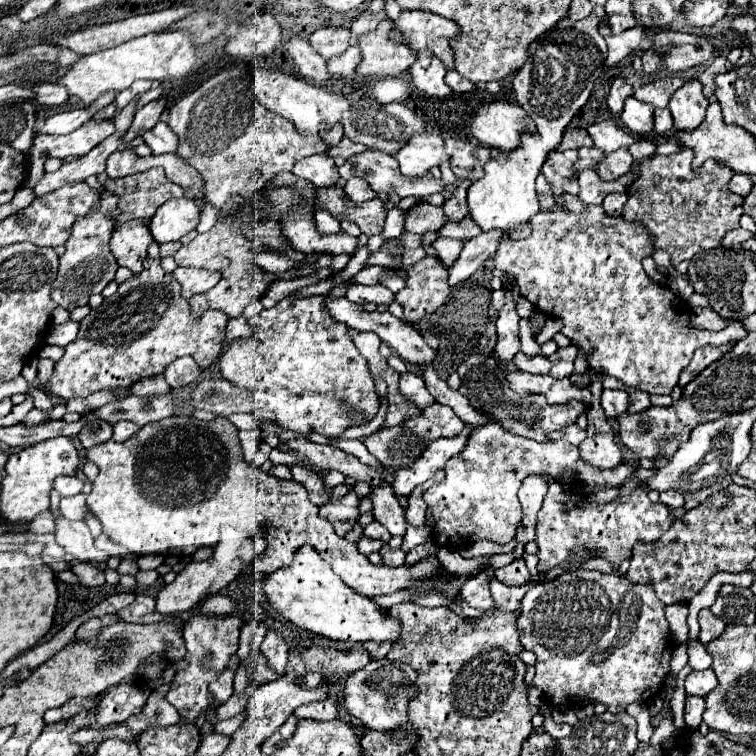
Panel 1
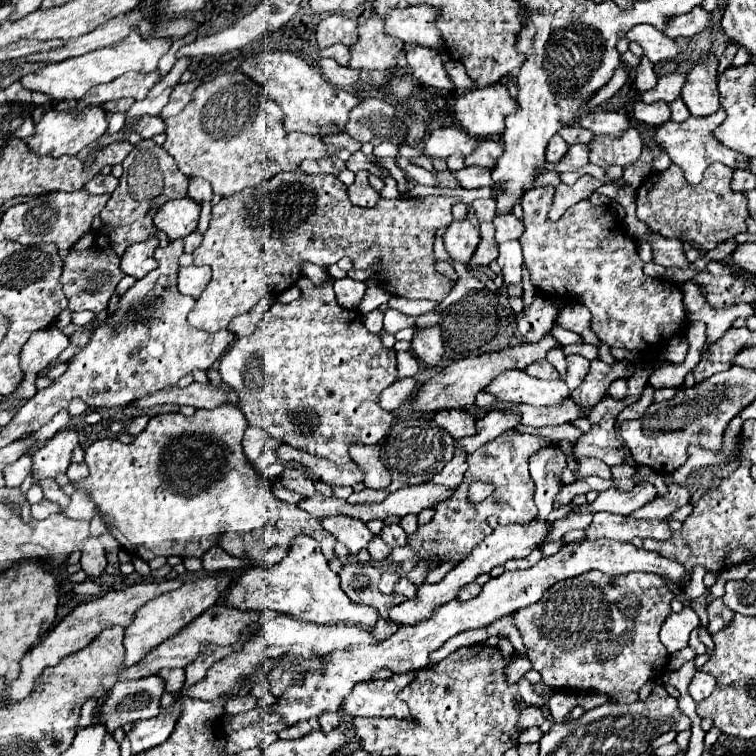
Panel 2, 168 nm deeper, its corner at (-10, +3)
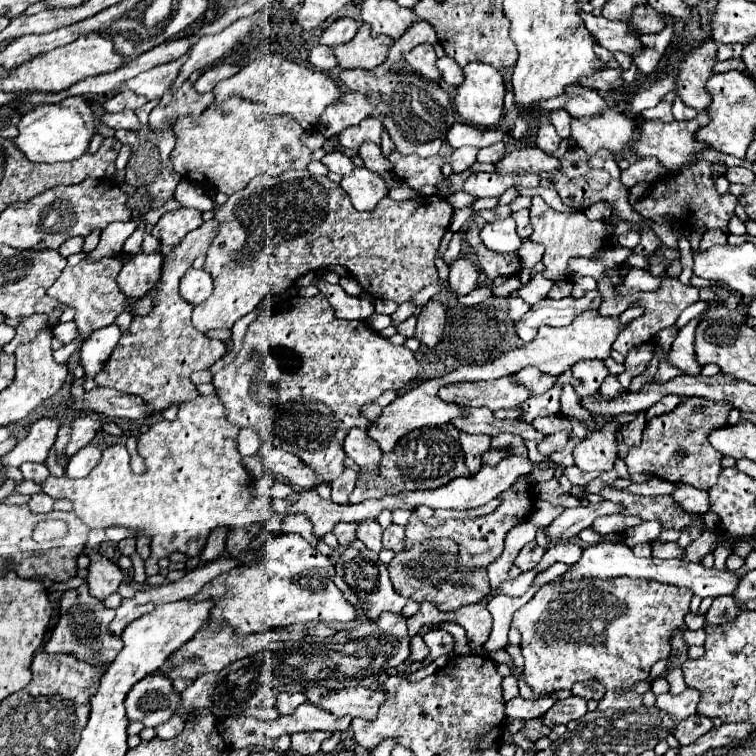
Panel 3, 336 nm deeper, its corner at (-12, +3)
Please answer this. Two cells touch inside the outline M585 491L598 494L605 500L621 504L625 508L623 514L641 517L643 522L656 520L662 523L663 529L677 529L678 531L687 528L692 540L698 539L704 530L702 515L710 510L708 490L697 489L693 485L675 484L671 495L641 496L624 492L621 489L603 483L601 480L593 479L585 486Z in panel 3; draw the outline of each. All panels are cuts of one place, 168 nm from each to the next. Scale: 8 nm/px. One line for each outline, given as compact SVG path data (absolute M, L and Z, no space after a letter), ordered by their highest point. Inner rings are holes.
M593 479L588 485L585 486L585 491L593 494L598 494L604 497L605 500L612 501L616 504L621 504L625 508L623 514L630 516L641 517L643 522L656 520L662 523L663 529L677 529L678 531L687 528L692 540L698 539L704 530L703 518L699 514L690 514L683 506L678 506L675 500L672 500L671 495L658 495L658 496L641 496L624 492L621 489L603 483L601 480Z
M675 484L671 497L690 514L702 516L710 510L708 490L697 489L693 485Z

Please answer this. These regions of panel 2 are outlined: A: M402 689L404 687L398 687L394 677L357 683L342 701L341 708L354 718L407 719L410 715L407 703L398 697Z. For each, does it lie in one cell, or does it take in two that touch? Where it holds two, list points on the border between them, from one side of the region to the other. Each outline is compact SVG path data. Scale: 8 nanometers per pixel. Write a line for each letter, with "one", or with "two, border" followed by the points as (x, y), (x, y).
A: one

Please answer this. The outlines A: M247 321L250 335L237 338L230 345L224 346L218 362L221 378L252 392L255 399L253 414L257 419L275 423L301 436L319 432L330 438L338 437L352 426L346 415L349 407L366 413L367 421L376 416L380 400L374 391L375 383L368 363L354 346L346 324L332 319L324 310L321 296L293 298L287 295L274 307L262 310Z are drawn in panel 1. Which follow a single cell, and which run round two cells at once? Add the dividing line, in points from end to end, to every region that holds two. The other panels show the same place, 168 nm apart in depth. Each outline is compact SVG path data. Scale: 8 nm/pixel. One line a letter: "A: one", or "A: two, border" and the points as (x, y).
A: one

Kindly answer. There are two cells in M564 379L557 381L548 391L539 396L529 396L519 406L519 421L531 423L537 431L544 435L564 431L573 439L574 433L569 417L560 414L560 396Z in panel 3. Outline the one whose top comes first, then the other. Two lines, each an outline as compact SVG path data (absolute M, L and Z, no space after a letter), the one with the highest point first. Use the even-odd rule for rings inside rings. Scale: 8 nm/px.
M564 379L557 381L548 391L539 396L529 396L524 404L519 406L519 421L533 423L539 418L560 413L560 396Z
M560 413L534 420L532 426L536 428L537 431L540 431L540 433L543 433L546 436L551 433L554 434L564 431L564 433L568 433L568 438L570 438L570 440L574 437L570 418Z

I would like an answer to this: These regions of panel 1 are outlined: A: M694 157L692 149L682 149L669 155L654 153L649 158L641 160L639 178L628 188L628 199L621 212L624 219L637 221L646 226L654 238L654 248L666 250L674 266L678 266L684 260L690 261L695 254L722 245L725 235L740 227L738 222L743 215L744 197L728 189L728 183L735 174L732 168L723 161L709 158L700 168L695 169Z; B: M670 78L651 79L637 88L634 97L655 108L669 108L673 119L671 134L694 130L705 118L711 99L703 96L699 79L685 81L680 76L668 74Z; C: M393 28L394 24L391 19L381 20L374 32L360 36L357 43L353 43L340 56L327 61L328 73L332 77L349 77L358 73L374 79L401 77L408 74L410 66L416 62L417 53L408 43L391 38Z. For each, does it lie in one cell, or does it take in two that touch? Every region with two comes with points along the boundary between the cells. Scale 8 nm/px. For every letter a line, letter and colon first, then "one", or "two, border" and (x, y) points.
A: one
B: two, border (685, 81), (671, 95), (667, 106)
C: two, border (357, 43), (356, 45), (361, 52), (361, 59), (355, 67), (356, 72)

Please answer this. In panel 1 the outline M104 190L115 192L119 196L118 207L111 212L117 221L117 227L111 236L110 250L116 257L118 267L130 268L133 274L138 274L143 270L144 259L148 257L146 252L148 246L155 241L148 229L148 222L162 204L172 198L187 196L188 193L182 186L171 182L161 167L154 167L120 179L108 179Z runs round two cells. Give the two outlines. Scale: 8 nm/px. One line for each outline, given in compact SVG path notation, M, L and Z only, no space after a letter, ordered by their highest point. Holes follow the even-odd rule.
M154 167L136 175L124 176L120 179L108 179L105 189L115 192L119 196L118 207L111 212L115 217L117 225L125 224L129 220L141 219L149 222L162 204L172 198L187 196L187 191L171 182L164 171L164 168Z
M134 219L117 225L109 243L118 267L130 268L133 274L143 270L144 259L148 257L148 246L154 242L148 222Z

